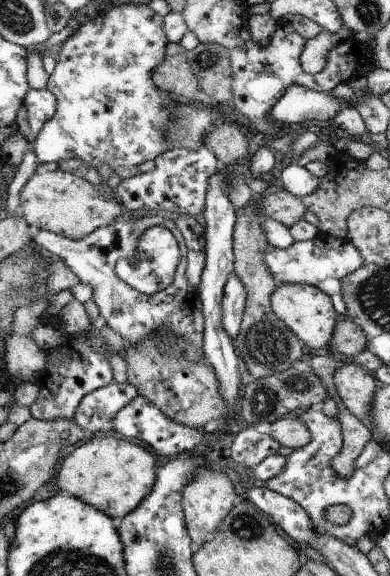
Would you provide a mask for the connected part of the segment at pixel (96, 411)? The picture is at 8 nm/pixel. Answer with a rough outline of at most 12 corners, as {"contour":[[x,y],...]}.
{"contour":[[108,383],[80,401],[73,420],[88,436],[114,432],[114,416],[140,394]]}

